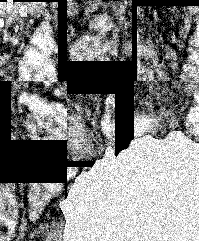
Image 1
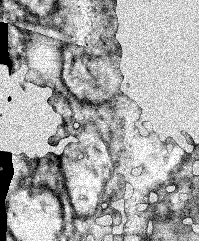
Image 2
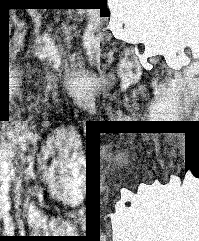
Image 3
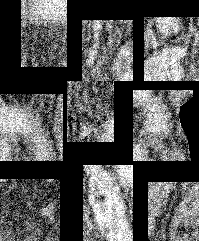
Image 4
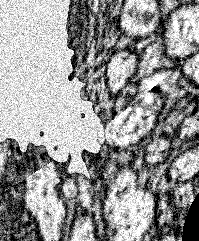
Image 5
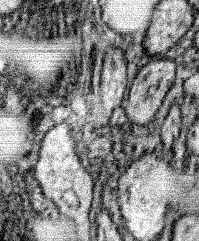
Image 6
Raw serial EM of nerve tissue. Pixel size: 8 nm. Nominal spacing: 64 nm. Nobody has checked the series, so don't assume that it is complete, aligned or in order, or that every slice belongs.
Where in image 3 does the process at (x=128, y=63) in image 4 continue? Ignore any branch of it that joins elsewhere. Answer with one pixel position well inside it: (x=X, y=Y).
(x=130, y=64)

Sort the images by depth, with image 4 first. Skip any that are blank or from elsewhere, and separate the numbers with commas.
4, 1, 5, 2, 6, 3

